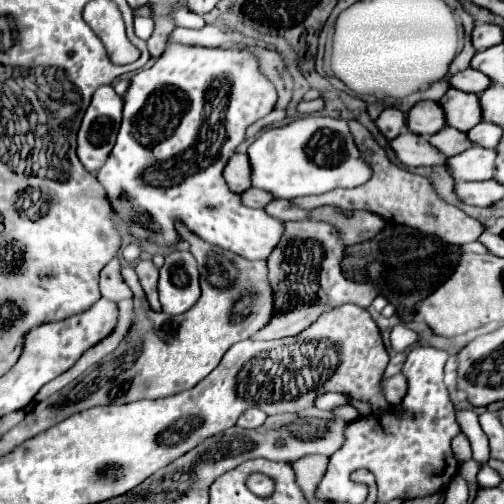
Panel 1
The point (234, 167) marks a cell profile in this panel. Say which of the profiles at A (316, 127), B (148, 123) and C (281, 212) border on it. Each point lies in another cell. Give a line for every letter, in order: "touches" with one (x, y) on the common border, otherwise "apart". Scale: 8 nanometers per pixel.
A: touches (250, 168)
B: touches (223, 177)
C: apart

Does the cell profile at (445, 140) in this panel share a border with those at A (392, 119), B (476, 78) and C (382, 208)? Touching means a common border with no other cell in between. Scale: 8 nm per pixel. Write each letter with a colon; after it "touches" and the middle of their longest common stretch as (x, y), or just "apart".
A: apart
B: apart
C: apart

